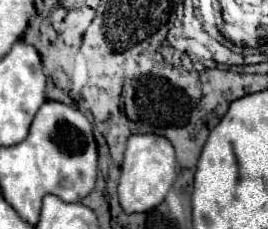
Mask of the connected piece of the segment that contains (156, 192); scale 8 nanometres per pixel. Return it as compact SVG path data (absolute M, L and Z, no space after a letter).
M152 133L130 137L118 181L118 199L126 213L144 213L160 205L168 195L174 179L176 179L176 155L174 147L170 145L170 141L166 141L166 137Z

